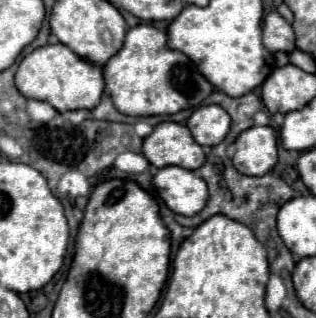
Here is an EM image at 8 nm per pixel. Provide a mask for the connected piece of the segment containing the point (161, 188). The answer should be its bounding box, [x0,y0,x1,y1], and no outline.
[151,167,209,215]

